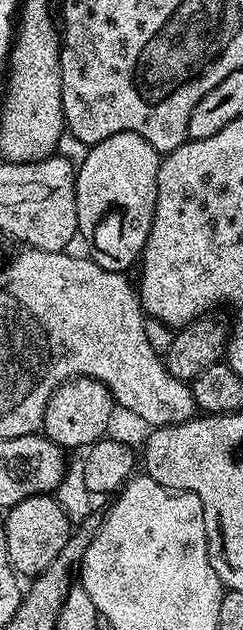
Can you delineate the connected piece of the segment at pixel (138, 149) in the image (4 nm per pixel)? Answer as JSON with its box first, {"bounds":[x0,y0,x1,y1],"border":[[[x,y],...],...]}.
{"bounds":[76,131,161,272],"border":[[[123,131],[122,133],[114,133],[114,137],[106,137],[106,141],[98,141],[89,146],[85,160],[76,167],[76,212],[78,213],[78,235],[82,240],[88,242],[90,250],[90,258],[98,265],[102,265],[102,269],[110,269],[111,271],[127,272],[128,266],[135,264],[137,260],[144,254],[144,246],[150,237],[150,225],[154,221],[154,205],[158,197],[158,169],[160,168],[161,152],[154,149],[154,145],[150,145],[150,141],[146,141],[142,137],[138,137],[138,133],[130,133]]]}

